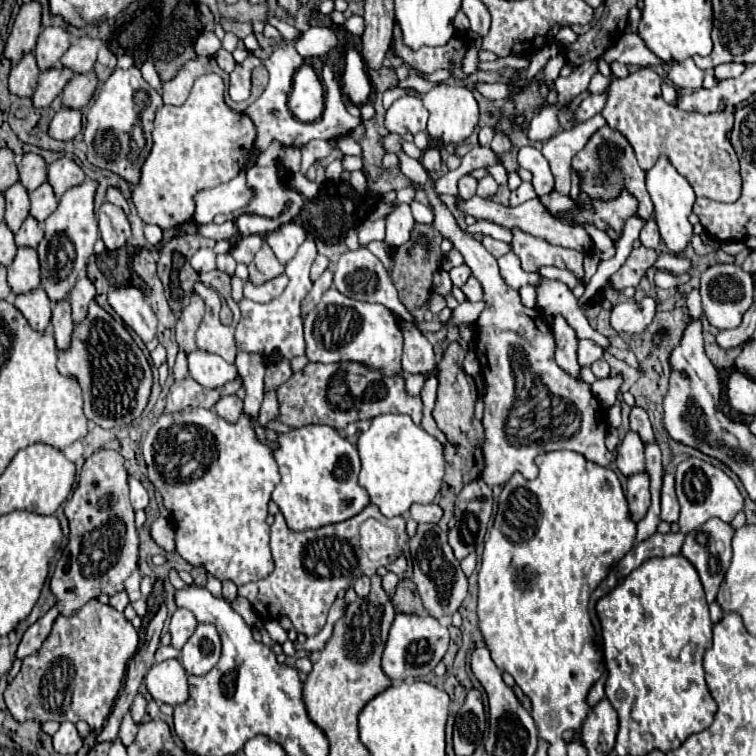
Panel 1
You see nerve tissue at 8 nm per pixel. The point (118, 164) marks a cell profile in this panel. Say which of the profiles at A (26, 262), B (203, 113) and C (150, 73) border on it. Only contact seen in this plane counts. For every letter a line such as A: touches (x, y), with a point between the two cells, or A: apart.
A: apart
B: touches (150, 148)
C: touches (146, 80)

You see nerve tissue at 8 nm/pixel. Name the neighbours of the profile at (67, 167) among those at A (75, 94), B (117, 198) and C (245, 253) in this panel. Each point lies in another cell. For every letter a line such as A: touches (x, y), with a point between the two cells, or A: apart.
A: apart
B: apart
C: apart

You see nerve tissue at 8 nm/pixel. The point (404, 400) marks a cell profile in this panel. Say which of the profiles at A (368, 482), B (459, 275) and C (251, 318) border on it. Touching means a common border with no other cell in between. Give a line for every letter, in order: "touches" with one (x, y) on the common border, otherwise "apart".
A: touches (399, 414)
B: apart
C: touches (284, 382)

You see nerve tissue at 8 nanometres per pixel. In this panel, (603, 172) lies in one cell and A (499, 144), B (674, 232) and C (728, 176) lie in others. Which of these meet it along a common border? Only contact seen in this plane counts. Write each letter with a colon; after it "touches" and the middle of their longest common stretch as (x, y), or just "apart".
A: apart
B: touches (648, 194)
C: touches (628, 143)

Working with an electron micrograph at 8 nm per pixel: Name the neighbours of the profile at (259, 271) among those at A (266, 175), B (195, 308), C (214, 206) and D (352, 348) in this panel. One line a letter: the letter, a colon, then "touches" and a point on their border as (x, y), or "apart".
A: apart
B: apart
C: apart
D: apart

